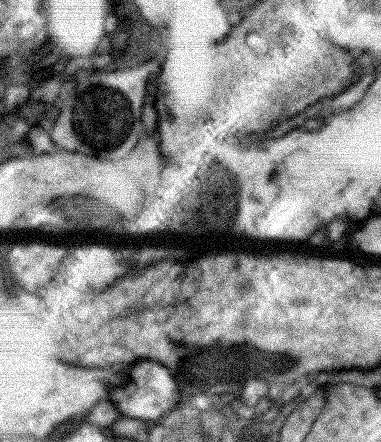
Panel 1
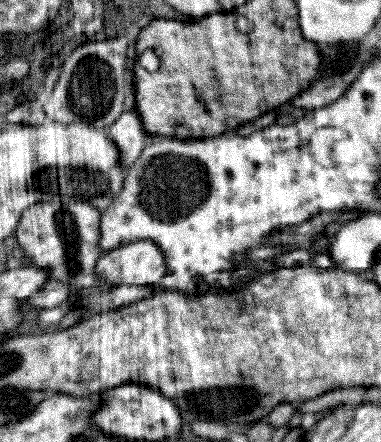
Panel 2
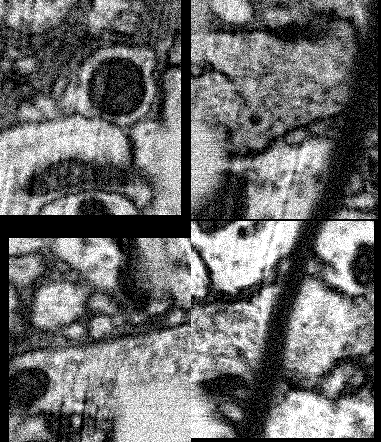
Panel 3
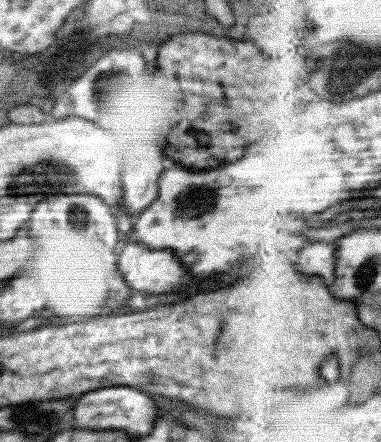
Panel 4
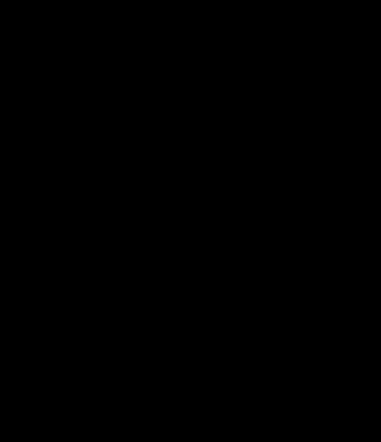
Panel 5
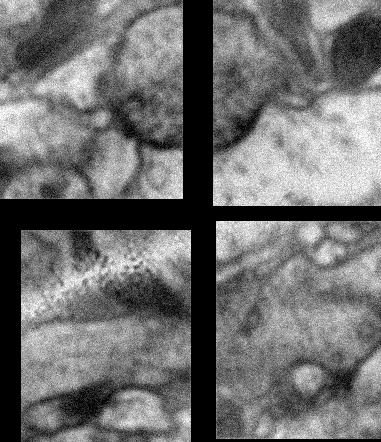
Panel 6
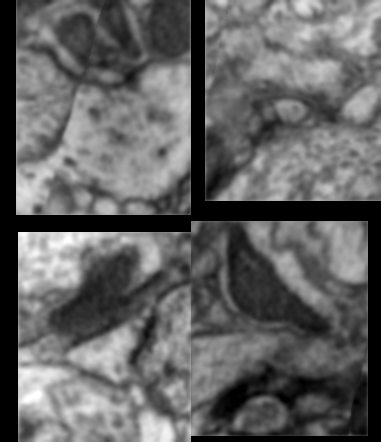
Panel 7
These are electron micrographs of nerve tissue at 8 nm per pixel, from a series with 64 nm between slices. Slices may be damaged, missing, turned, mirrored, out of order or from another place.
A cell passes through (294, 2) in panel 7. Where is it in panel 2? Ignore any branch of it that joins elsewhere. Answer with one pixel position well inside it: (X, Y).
(292, 260)

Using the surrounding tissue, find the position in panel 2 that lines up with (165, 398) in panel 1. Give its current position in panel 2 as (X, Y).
(168, 426)

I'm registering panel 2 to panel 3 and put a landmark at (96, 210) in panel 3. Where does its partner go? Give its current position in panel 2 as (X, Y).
(65, 220)

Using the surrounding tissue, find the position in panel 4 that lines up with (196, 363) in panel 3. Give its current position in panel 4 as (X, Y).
(174, 370)

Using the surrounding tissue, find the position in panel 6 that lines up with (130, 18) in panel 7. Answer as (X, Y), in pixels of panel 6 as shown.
(314, 45)

